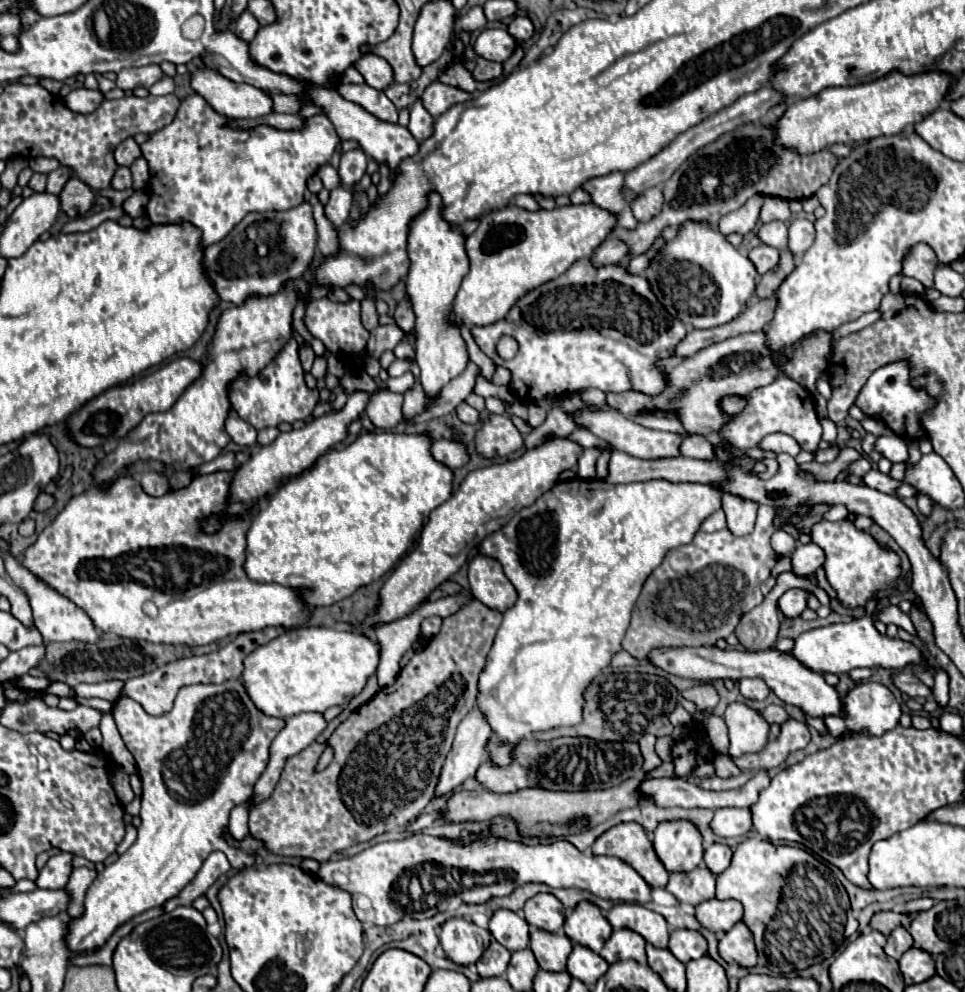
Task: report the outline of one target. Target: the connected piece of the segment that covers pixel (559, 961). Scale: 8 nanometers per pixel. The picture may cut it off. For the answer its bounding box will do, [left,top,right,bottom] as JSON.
[530,927,572,971]

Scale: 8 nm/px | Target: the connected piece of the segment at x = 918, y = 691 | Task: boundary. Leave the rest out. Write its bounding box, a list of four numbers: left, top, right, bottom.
[894,669,934,697]

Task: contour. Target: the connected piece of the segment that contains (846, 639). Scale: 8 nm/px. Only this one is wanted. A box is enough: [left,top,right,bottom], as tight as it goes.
[792,617,924,673]

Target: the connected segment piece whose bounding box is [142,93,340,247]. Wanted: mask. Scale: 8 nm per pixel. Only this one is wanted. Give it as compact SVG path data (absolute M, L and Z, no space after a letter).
M198 93L188 95L180 101L174 121L160 131L150 133L148 141L142 145L142 155L150 165L150 201L146 213L152 223L194 223L202 231L202 243L208 247L224 239L250 211L286 211L300 205L304 201L308 177L330 161L338 143L340 137L336 135L336 129L320 115L306 119L300 131L280 131L270 125L234 129L230 119L214 111L204 97Z

